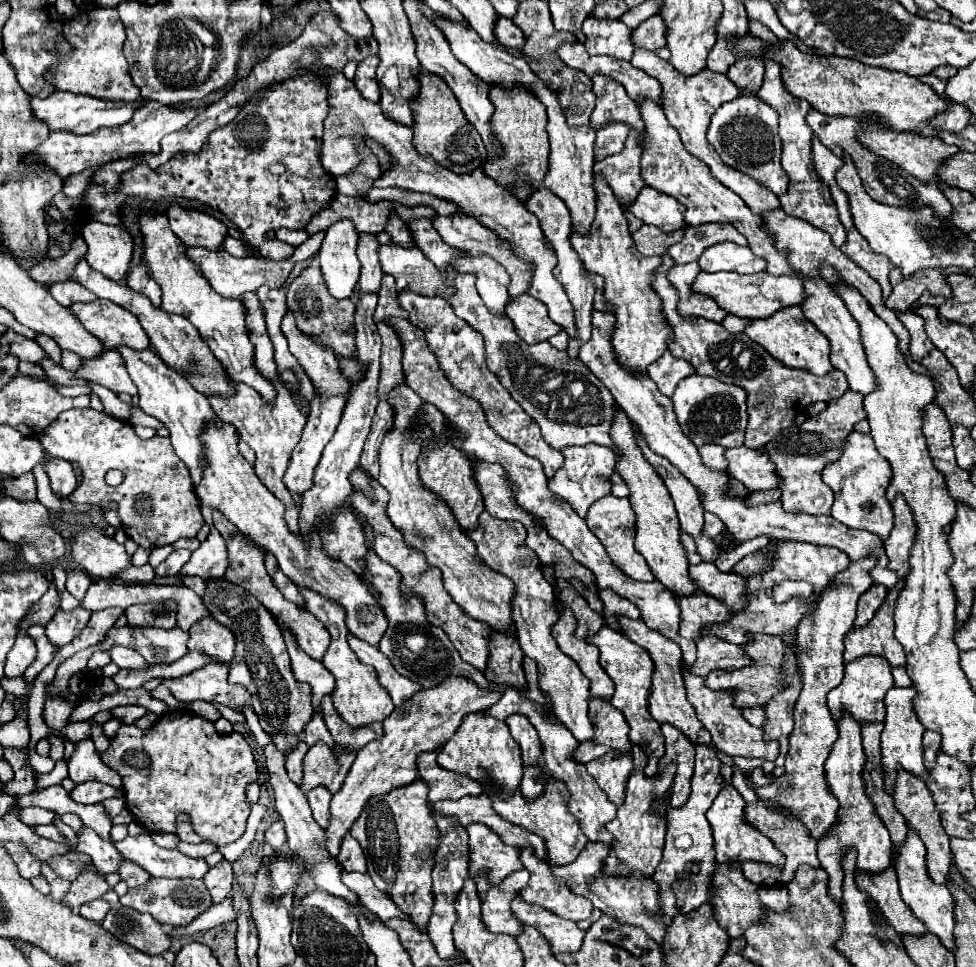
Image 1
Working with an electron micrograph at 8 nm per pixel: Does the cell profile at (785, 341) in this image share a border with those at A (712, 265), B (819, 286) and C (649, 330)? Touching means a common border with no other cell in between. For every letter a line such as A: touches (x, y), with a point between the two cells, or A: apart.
A: apart
B: touches (821, 332)
C: apart

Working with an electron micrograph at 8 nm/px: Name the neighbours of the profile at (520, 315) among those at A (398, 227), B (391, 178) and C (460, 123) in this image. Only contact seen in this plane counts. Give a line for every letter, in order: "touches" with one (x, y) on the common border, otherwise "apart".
A: apart
B: touches (546, 309)
C: apart

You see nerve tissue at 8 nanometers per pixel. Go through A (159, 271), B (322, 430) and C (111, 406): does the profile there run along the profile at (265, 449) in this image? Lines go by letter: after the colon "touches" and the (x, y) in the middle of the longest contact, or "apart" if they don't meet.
A: touches (258, 392)
B: touches (288, 464)
C: apart

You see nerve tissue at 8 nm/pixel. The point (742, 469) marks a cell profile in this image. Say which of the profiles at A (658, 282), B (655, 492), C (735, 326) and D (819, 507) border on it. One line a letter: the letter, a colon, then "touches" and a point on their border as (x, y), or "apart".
A: touches (752, 448)
B: apart
C: apart
D: touches (774, 466)

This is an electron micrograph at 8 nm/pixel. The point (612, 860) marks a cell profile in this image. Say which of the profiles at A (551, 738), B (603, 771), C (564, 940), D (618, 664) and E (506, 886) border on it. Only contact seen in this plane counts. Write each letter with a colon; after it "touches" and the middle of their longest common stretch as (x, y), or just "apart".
A: touches (612, 818)
B: touches (627, 778)
C: apart
D: touches (646, 760)
E: apart

